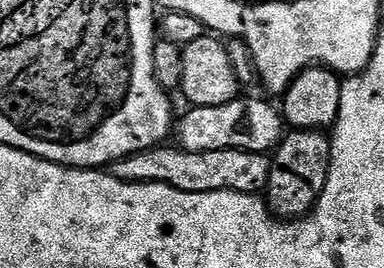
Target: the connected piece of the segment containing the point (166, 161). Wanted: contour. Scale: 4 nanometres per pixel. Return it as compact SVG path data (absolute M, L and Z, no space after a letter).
M161 145L122 157L111 164L110 173L127 183L165 183L183 191L241 191L251 195L268 186L272 160L262 151L242 149L210 149L186 151L179 145Z

